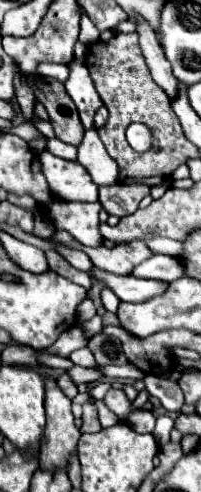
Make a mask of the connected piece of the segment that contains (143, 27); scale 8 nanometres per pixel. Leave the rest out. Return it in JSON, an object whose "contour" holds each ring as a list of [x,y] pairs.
{"contour":[[[135,16],[133,22],[135,22],[137,34],[139,34],[139,46],[145,56],[145,64],[151,72],[153,82],[165,90],[169,100],[175,100],[179,96],[179,82],[177,82],[177,78],[173,78],[173,72],[169,70],[169,62],[165,62],[165,54],[161,50],[161,44],[159,44],[153,28],[141,16]]]}

